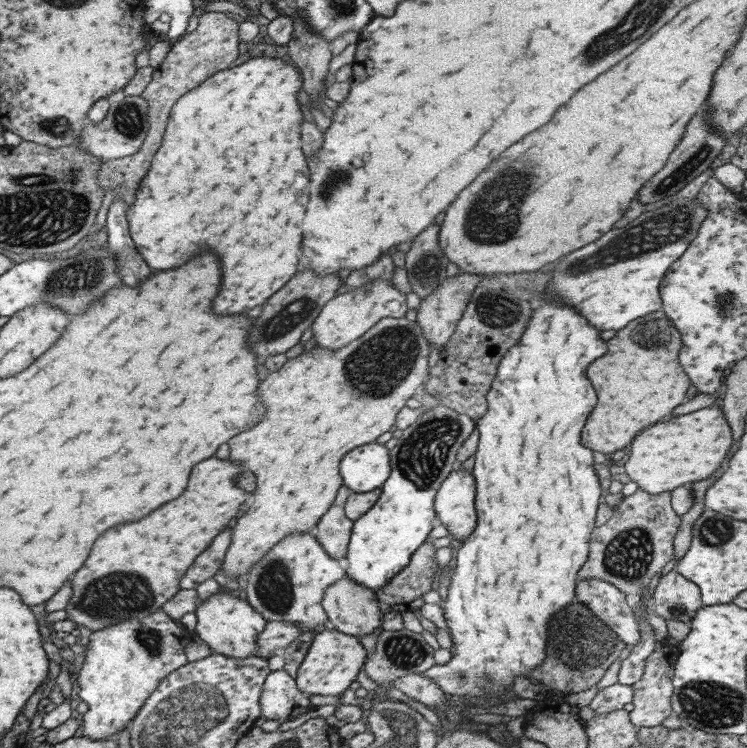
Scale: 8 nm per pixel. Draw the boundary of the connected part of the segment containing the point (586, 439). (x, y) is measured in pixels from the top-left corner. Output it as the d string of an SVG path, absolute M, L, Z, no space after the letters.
M662 308L630 322L608 340L608 352L588 368L588 378L598 392L598 404L582 430L582 444L586 448L604 454L622 450L640 430L656 424L684 402L691 380L678 362L680 348L680 332Z

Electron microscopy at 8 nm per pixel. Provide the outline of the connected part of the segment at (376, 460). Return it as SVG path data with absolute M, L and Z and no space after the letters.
M376 442L353 448L343 456L339 471L343 484L352 492L370 492L390 476L389 450Z

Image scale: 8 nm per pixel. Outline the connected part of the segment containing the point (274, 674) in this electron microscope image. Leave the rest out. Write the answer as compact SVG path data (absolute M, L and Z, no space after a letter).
M284 669L270 671L270 674L266 677L263 684L260 706L262 717L268 720L276 719L281 724L298 718L300 715L310 712L315 707L310 703L309 695L297 687L295 678L290 676Z

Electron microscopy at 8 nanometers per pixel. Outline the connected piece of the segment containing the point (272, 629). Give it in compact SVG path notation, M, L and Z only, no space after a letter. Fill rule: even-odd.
M272 621L265 624L264 630L258 634L257 654L259 658L268 660L271 652L279 652L292 644L301 634L303 628L296 623Z

